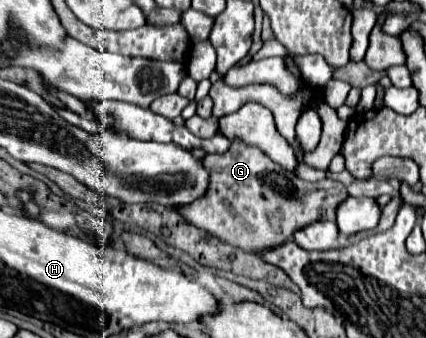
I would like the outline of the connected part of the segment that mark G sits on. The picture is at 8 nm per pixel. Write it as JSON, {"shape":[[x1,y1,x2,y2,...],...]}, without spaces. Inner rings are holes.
{"shape":[[233,139,225,153,207,155,203,165,211,173,211,187,207,195,179,211,187,221,191,221,191,225,207,229,221,241,249,253,281,245,293,237,295,229,313,221,335,221,335,209,339,201,347,197,343,183,327,177,317,183,299,181,293,173,273,163,259,147,245,145,239,139]]}

